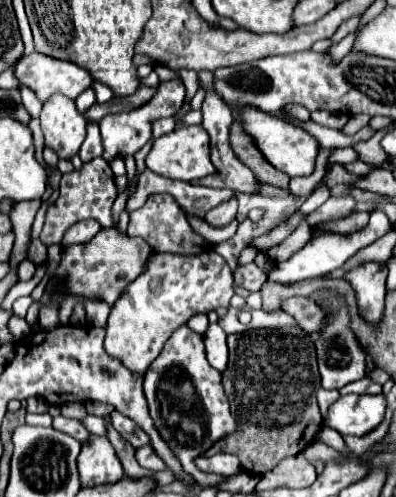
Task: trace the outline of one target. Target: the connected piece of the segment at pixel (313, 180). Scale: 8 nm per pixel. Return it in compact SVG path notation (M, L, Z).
M320 148L316 158L316 166L314 172L306 178L293 177L289 181L289 189L298 196L310 194L320 182L320 179L325 175L325 166L330 153L333 149Z

